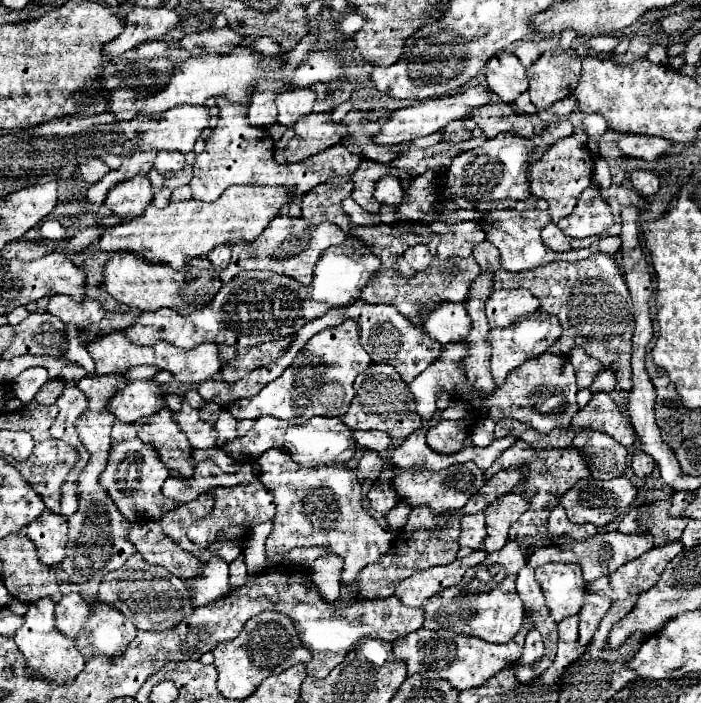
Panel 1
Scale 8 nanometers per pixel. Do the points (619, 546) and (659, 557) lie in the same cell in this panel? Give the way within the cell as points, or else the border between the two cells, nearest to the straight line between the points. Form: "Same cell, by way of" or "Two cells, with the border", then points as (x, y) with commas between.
Two cells, with the border (585, 582), (591, 582), (608, 576), (614, 570), (618, 570), (620, 566), (627, 564), (630, 560), (636, 559), (639, 555), (649, 552), (655, 547)

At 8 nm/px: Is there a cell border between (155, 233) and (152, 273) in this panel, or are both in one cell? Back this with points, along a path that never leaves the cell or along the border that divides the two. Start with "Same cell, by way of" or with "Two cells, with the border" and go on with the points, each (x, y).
Two cells, with the border (111, 255), (118, 252), (131, 252), (139, 256), (139, 259), (144, 259), (147, 263), (167, 264), (177, 271), (182, 271), (196, 258), (206, 257)

